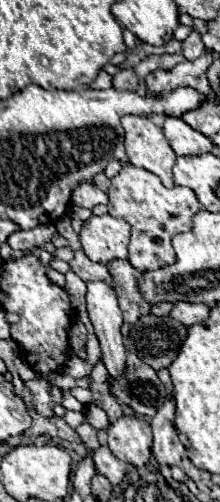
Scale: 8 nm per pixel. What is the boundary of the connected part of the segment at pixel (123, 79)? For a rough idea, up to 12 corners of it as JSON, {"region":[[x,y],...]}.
{"region":[[120,70],[112,78],[116,90],[136,90],[136,72]]}

